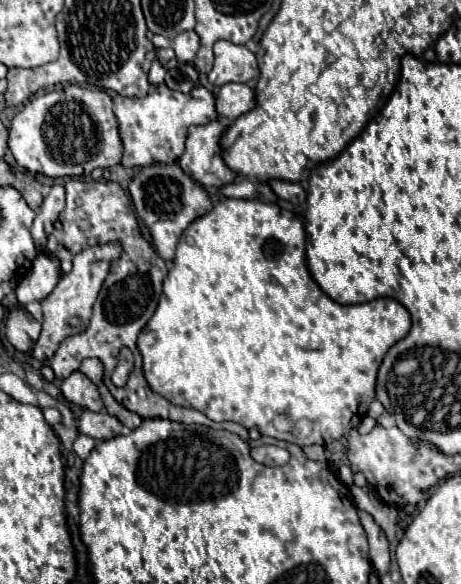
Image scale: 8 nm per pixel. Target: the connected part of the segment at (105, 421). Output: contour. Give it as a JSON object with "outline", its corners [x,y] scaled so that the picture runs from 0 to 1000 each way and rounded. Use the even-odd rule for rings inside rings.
{"outline":[[[182,702],[169,719],[169,736],[174,743],[200,747],[204,753],[239,753],[243,747],[265,743],[265,726],[230,705]]]}

